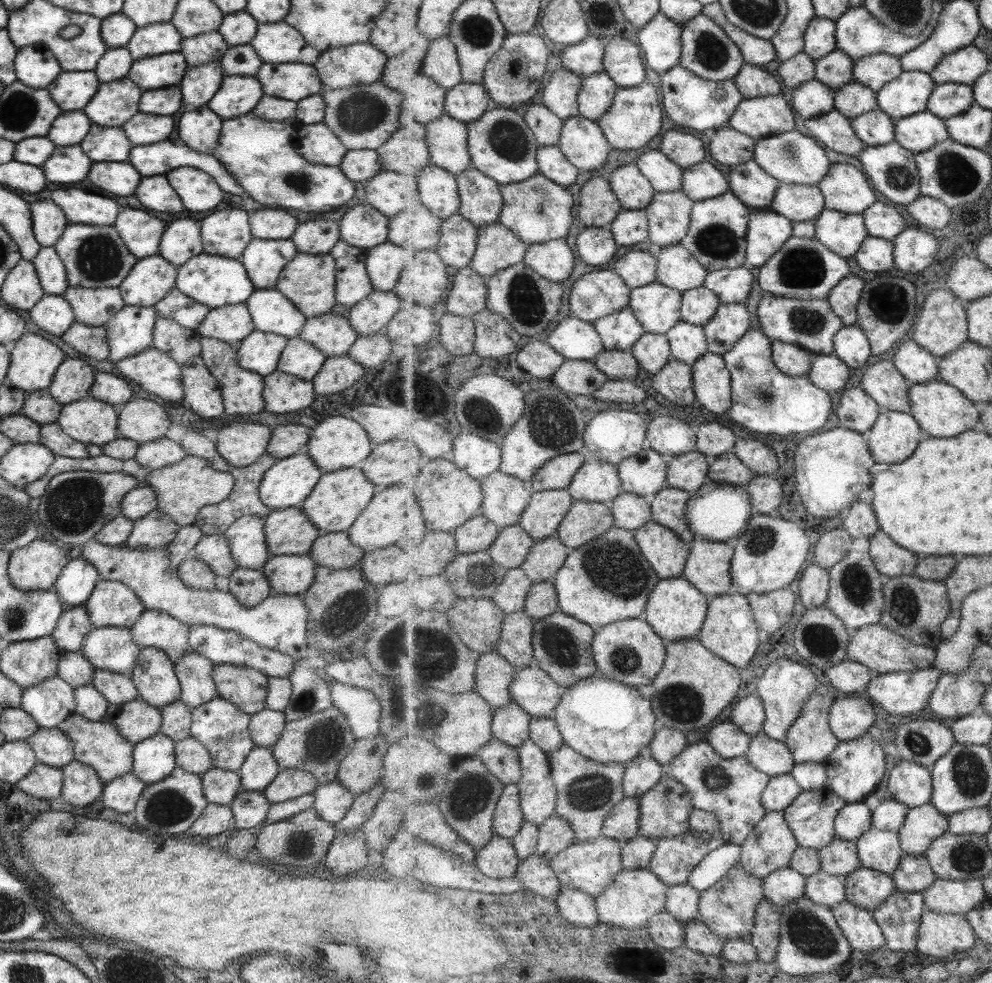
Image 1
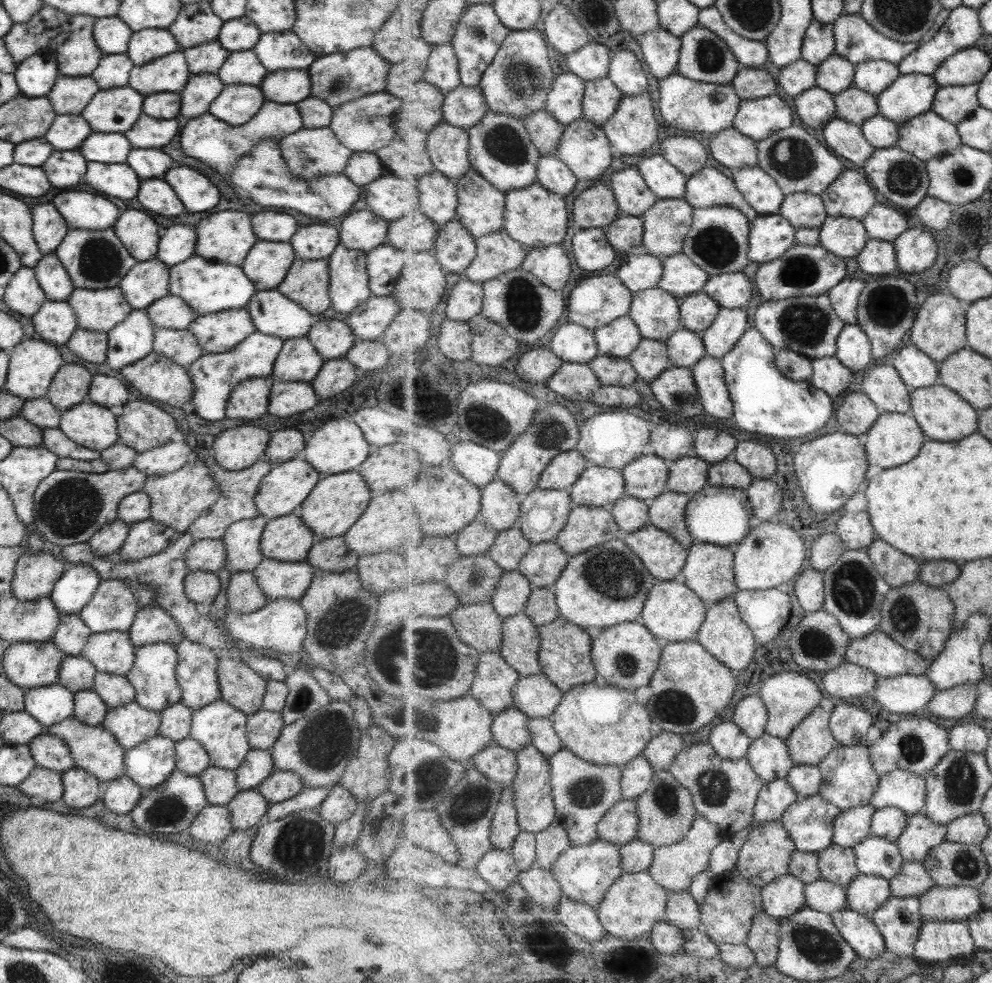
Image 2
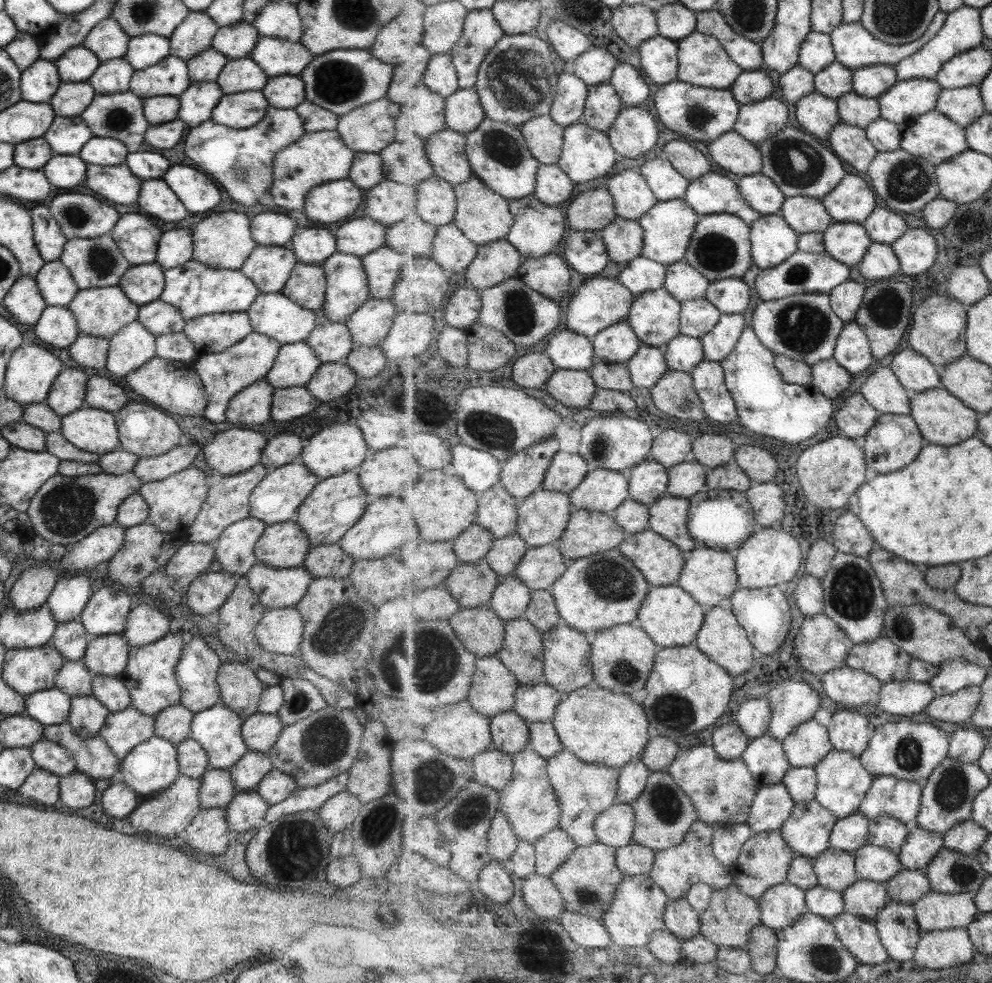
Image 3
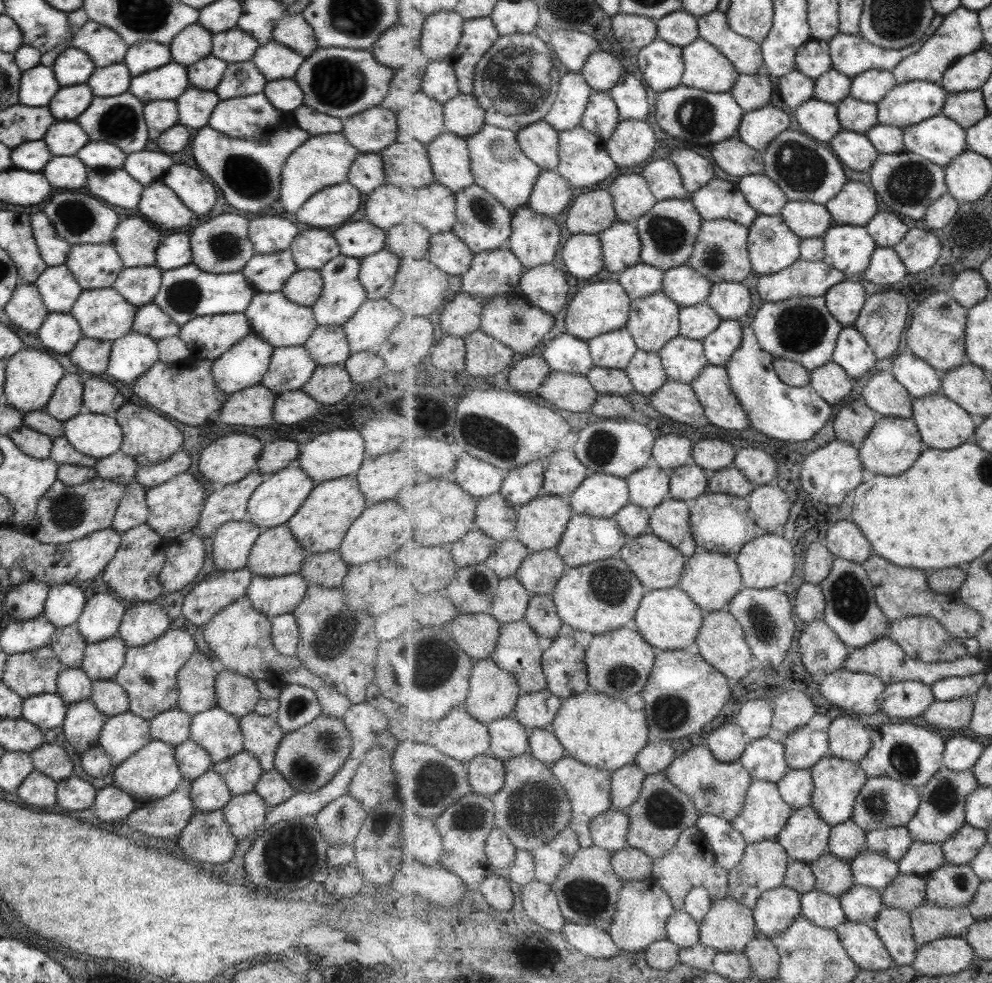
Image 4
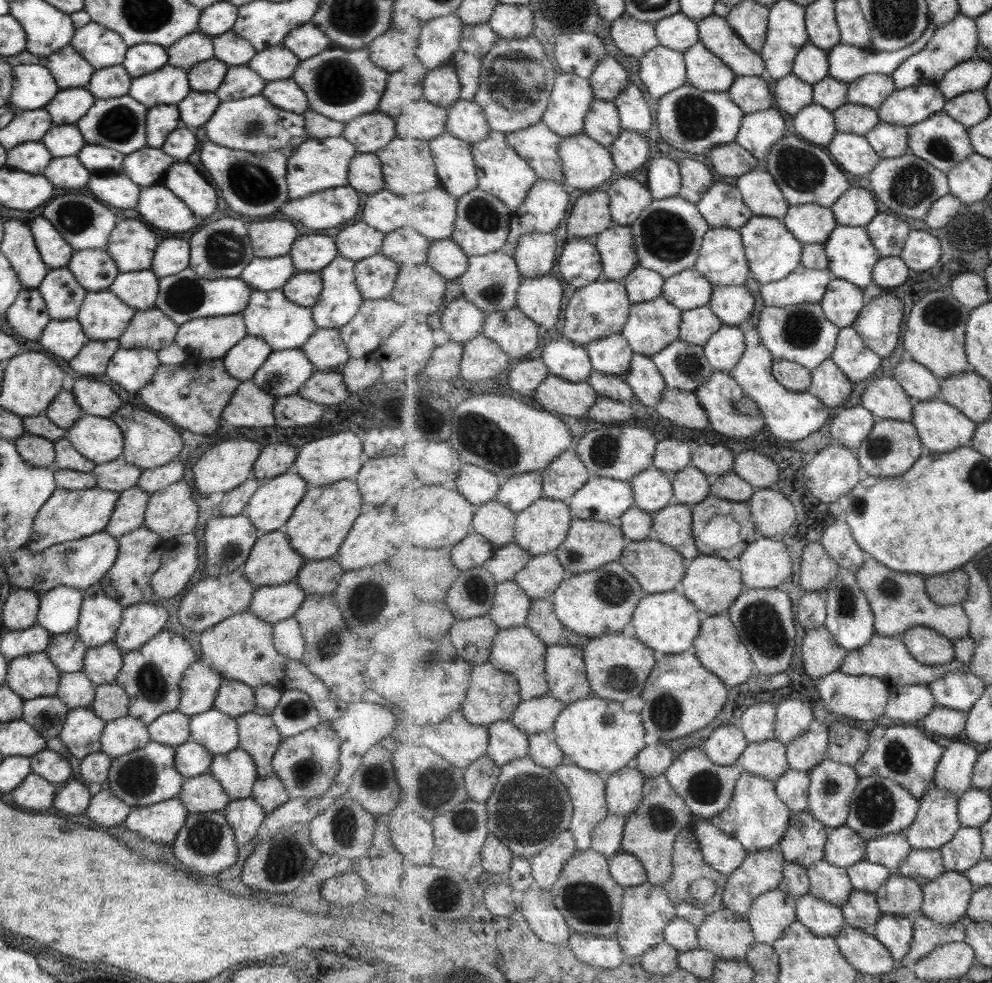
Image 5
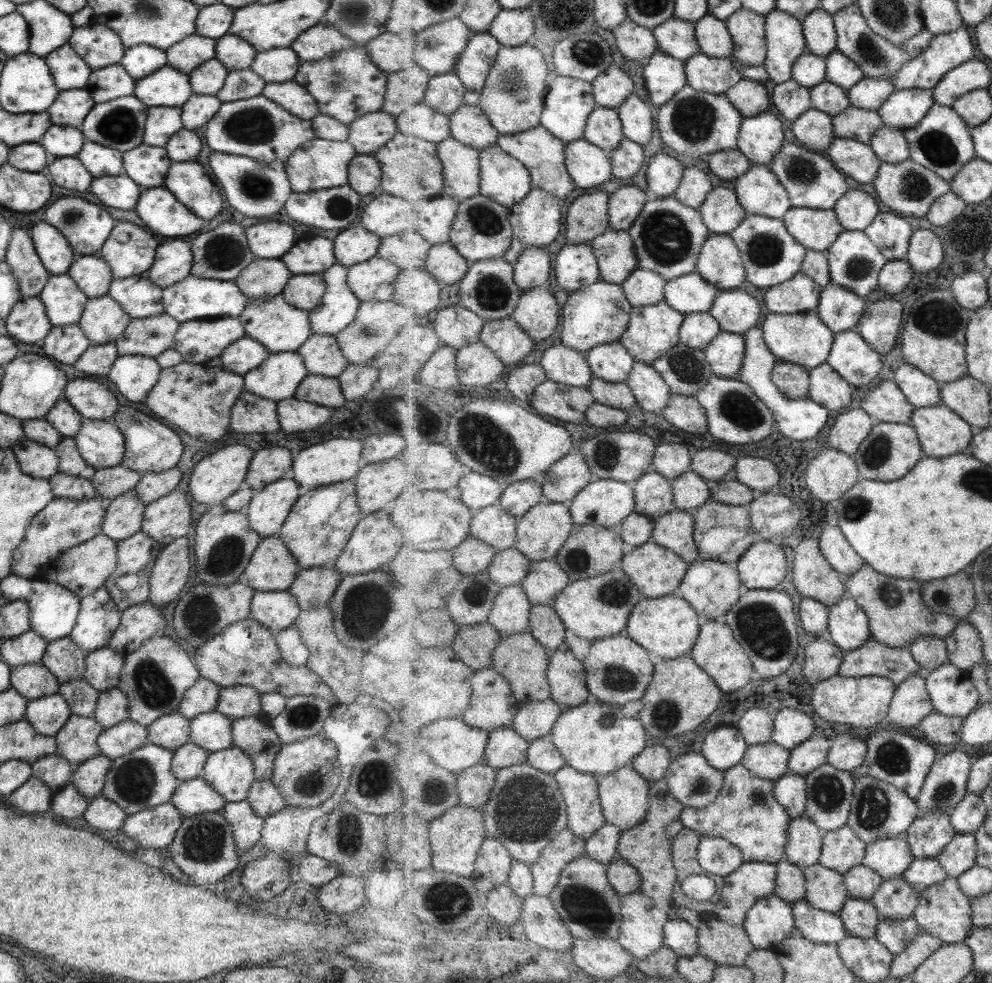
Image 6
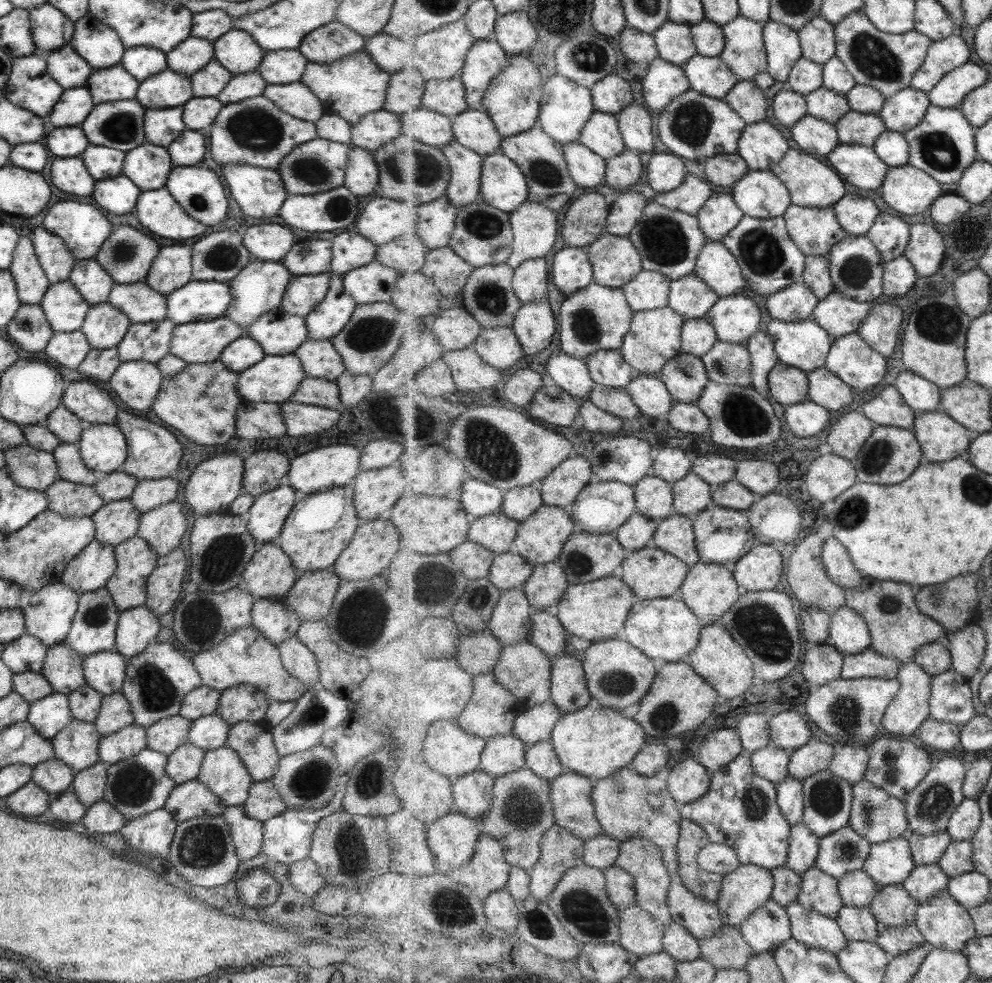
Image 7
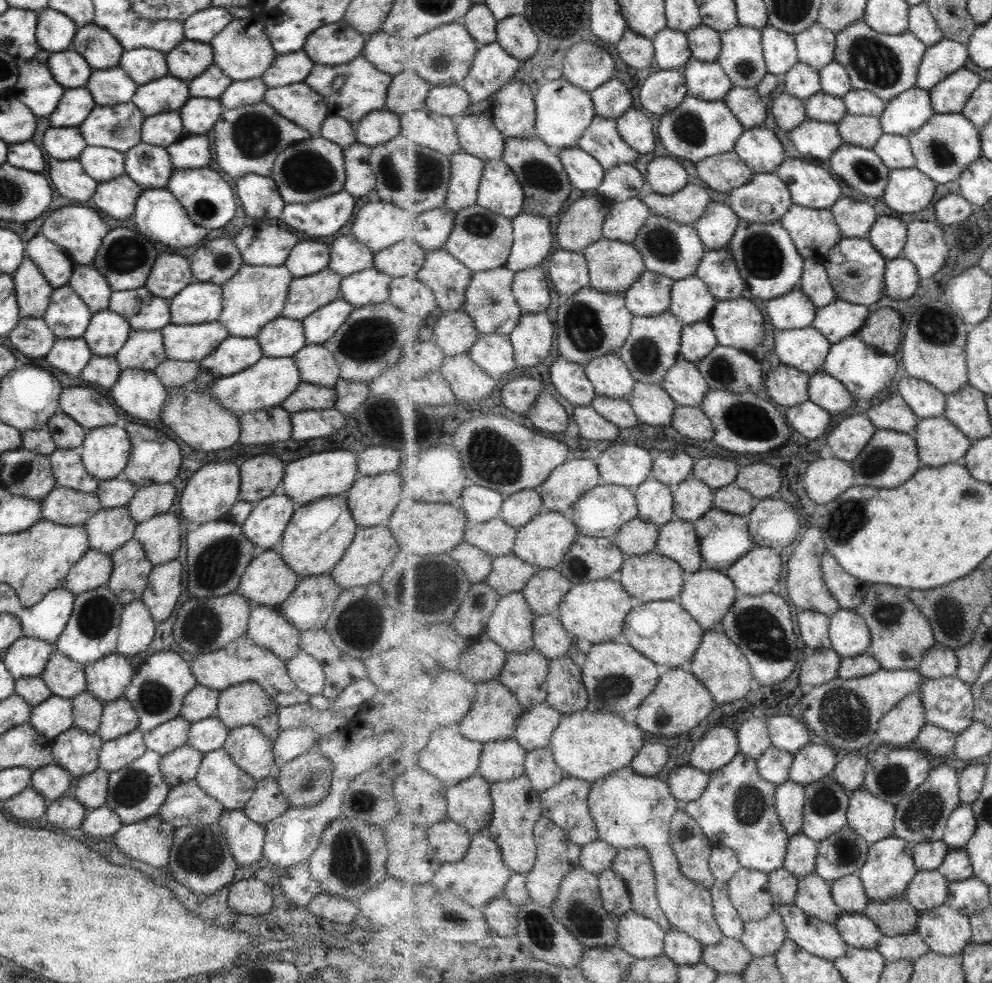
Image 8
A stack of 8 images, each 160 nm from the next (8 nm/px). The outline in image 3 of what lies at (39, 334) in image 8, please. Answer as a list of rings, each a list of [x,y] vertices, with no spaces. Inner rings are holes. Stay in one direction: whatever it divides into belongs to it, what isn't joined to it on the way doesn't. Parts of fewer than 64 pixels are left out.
[[[21,276],[3,298],[2,305],[17,322],[23,325],[35,325],[46,307],[39,295],[35,280]]]

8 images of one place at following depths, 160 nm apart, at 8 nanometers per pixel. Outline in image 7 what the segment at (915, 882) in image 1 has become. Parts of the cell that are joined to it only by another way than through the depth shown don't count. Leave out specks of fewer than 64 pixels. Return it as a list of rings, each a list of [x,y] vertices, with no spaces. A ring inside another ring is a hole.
[[[902,885],[880,888],[869,909],[882,927],[916,924],[920,903]]]

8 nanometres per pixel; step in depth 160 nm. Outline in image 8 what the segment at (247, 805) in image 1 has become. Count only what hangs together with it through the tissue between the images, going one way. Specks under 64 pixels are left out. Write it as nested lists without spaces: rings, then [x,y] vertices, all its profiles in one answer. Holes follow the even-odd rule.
[[[225,809],[217,823],[238,866],[252,865],[261,860],[264,843],[263,825],[251,822],[241,809]]]

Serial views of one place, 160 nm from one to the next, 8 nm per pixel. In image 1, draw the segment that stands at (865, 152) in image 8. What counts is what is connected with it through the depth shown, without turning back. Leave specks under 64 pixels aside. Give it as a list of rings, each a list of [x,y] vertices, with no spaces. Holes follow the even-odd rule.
[[[837,109],[805,120],[805,124],[813,137],[835,152],[857,157],[867,147],[855,132],[852,119]]]

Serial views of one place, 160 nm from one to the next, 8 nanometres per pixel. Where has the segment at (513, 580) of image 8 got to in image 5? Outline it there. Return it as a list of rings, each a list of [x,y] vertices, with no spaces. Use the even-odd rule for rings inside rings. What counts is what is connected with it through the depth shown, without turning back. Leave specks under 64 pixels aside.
[[[516,542],[497,547],[494,558],[484,564],[490,570],[497,583],[513,581],[517,573],[521,572],[527,563],[531,561],[532,555]]]

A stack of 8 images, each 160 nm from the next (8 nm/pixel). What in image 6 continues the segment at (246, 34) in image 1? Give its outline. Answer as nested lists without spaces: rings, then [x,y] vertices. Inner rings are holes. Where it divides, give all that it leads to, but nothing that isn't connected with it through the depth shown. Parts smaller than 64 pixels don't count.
[[[227,33],[216,39],[214,53],[214,59],[229,72],[250,69],[257,52],[245,39]]]

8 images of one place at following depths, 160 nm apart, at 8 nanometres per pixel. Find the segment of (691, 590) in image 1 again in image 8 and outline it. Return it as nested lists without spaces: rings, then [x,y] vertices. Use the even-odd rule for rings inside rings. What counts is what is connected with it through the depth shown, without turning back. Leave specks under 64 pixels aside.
[[[677,600],[640,602],[626,618],[624,634],[631,646],[642,651],[647,658],[659,664],[661,668],[687,667],[698,652],[705,634],[704,628]]]

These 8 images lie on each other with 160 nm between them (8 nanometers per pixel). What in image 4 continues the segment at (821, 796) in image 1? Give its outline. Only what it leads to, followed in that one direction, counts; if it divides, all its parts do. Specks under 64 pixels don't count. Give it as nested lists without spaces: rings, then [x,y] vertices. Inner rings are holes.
[[[810,805],[794,810],[777,840],[786,847],[792,861],[812,864],[829,851],[832,830],[830,823]]]

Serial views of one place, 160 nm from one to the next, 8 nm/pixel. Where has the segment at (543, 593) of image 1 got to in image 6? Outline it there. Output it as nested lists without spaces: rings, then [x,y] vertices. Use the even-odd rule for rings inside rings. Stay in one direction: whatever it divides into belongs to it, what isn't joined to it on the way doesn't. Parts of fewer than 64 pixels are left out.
[[[533,605],[530,628],[527,631],[550,652],[567,647],[565,642],[567,628],[558,611],[552,606]]]

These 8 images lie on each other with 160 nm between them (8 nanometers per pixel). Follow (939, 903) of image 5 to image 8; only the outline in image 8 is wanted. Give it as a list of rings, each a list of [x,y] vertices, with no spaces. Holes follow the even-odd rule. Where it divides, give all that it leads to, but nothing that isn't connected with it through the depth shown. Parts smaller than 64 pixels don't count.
[[[943,904],[925,910],[919,919],[917,932],[931,951],[945,955],[961,955],[972,942],[970,917],[959,909]]]

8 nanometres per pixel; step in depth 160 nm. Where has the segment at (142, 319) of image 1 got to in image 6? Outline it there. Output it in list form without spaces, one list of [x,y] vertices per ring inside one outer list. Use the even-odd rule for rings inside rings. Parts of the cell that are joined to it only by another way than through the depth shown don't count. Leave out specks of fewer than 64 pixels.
[[[139,355],[118,356],[107,378],[115,390],[129,402],[144,402],[149,390],[159,378],[160,366],[154,358]]]

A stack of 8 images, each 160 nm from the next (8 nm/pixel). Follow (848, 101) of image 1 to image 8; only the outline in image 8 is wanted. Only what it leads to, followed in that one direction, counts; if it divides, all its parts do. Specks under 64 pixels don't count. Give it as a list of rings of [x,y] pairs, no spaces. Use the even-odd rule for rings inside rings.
[[[847,113],[837,125],[845,142],[871,149],[884,133],[881,118],[877,116]]]

